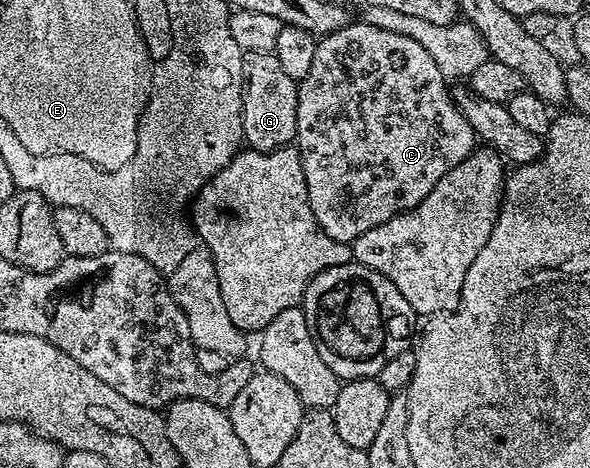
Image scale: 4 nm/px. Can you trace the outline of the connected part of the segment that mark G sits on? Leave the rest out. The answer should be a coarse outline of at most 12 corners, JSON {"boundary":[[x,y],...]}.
{"boundary":[[245,54],[241,132],[266,154],[297,137],[297,87],[272,54]]}

